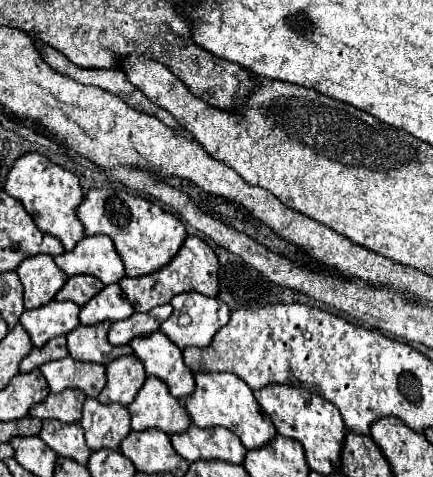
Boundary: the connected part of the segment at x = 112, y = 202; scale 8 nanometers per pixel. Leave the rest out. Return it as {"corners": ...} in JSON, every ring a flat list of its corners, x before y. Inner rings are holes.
{"corners":[[90,189,78,205,76,215,84,225,86,235,102,233,114,241,128,277,140,277,162,269,176,255,180,245,184,243,182,239,186,237,186,229,176,215,164,211,160,205,148,199,134,197,124,191]]}

